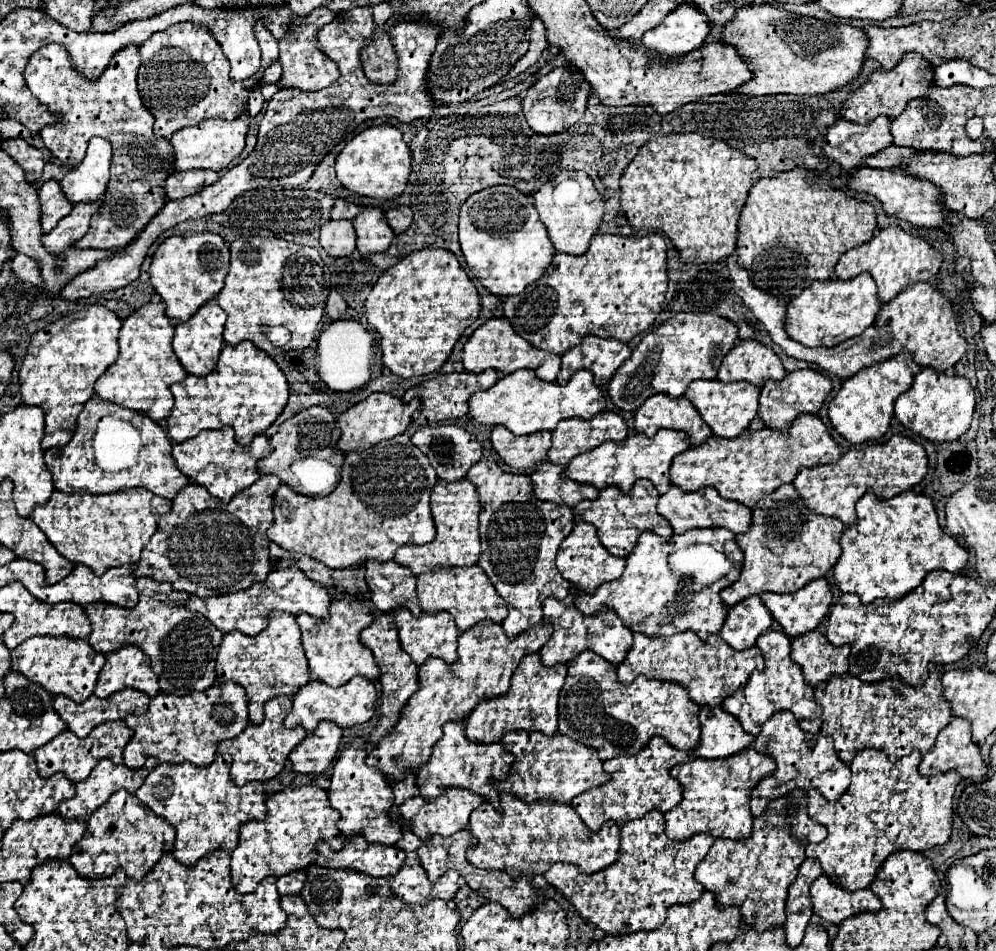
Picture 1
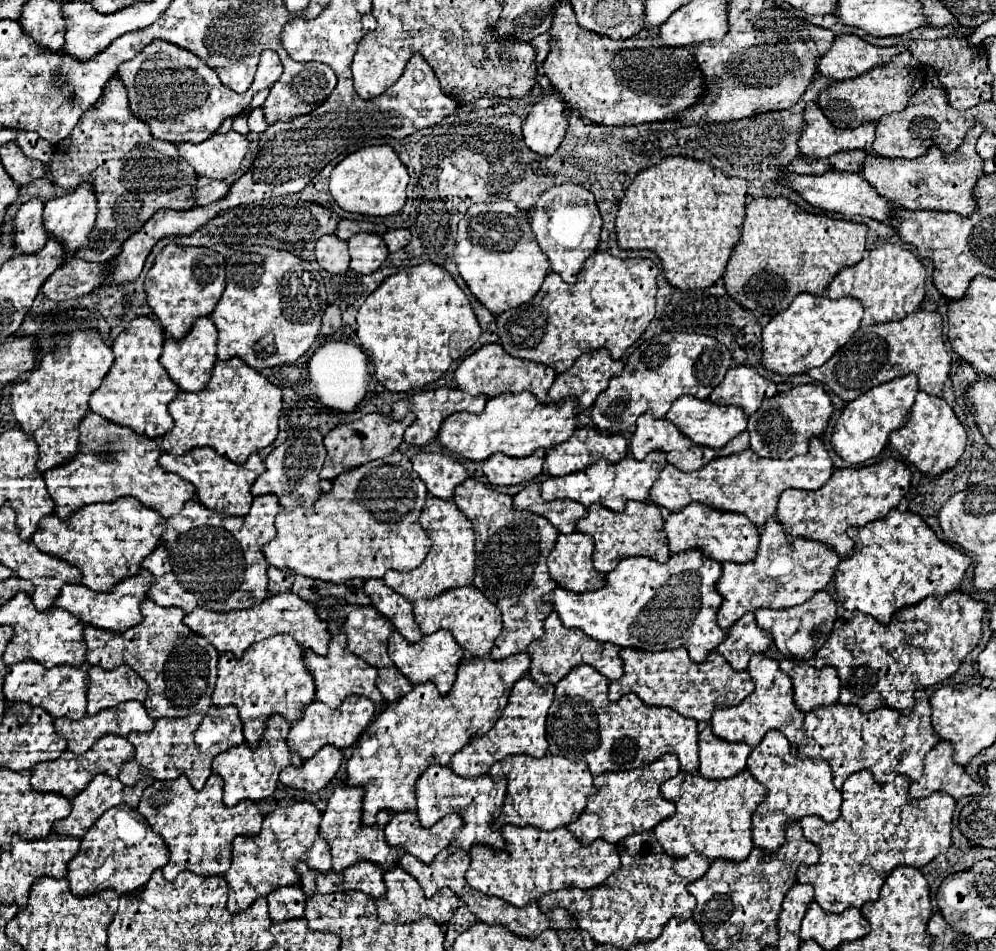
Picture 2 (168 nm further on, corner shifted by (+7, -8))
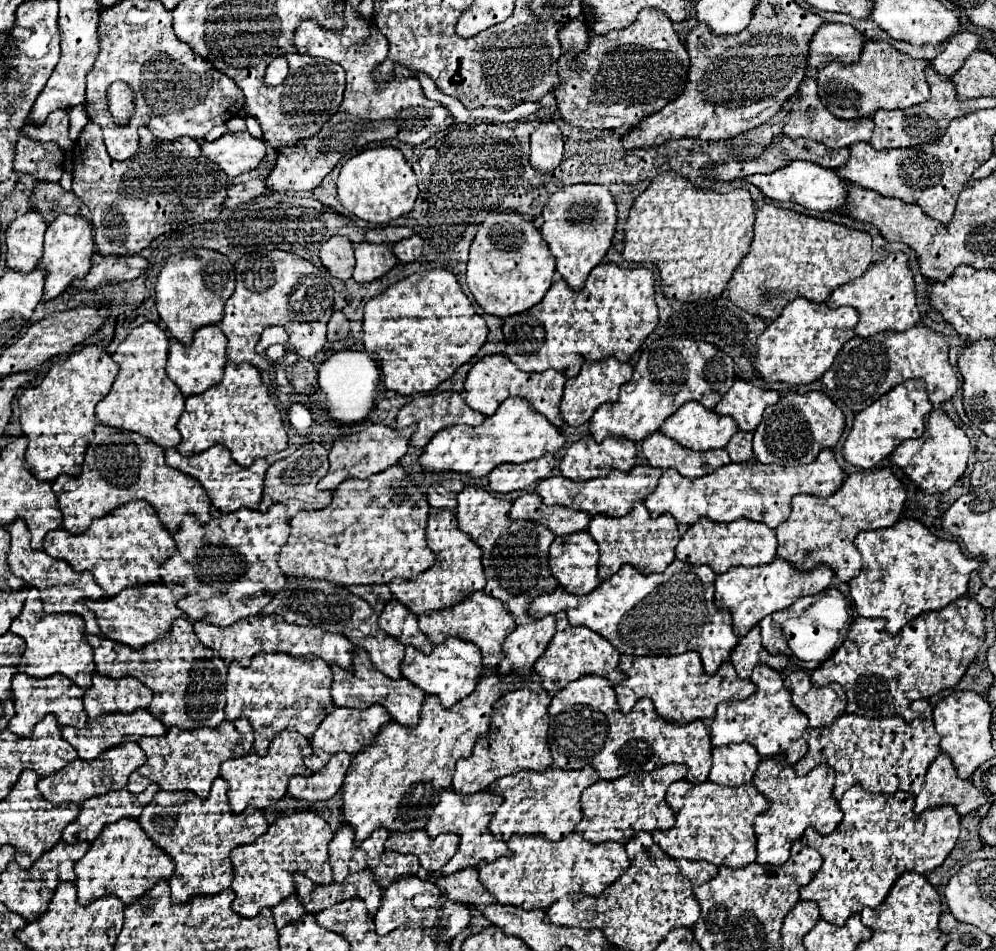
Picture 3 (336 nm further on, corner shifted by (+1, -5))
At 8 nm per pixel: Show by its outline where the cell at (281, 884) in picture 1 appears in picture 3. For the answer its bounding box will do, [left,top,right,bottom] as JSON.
[272,894,306,928]

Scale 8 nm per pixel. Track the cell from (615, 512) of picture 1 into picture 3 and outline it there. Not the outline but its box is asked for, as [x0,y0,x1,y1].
[588,502,680,580]

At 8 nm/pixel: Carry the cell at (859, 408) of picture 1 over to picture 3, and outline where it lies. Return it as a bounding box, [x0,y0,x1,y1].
[844,380,932,470]

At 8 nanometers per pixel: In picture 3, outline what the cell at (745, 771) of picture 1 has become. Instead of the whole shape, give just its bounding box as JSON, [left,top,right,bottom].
[652,780,768,868]

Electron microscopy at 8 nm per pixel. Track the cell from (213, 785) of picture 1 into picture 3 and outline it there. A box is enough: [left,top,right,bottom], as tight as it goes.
[138,778,268,904]

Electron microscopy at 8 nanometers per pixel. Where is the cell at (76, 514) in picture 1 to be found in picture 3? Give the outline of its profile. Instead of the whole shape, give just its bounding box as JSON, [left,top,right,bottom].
[44,502,176,598]

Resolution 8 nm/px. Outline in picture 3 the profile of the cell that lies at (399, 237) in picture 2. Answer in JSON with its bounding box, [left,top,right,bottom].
[394,234,422,264]

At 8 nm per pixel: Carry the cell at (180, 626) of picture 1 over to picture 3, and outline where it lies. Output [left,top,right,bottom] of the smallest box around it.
[86,618,228,730]

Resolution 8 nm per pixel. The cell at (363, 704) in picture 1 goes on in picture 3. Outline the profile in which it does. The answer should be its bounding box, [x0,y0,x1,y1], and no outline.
[304,706,392,772]

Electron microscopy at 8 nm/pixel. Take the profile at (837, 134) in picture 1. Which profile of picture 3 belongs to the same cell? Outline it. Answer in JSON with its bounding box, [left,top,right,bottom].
[784,76,874,148]

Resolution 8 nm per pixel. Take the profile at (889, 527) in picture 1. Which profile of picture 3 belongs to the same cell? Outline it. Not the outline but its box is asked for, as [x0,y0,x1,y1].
[850,520,980,636]

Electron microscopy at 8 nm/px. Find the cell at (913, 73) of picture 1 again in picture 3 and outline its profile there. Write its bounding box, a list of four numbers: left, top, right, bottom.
[818,40,930,120]

